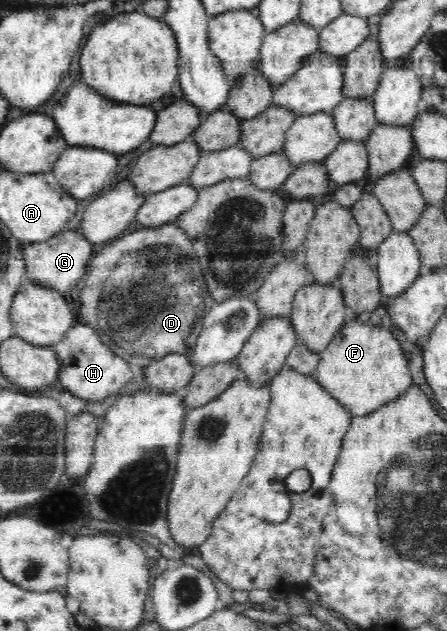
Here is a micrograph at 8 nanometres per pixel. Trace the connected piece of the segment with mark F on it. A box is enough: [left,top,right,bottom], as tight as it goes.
[312,317,413,417]

